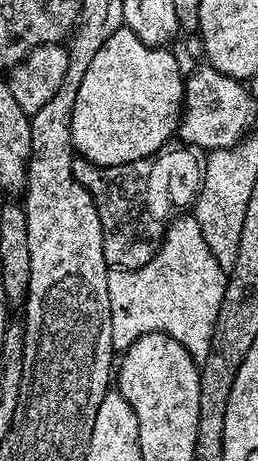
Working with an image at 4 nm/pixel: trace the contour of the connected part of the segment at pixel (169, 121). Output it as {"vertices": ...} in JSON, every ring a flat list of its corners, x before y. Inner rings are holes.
{"vertices":[[122,27,116,29,114,33,107,39,107,43,103,43,103,47,99,47,99,55,95,55,95,60,91,62,91,67,87,67,87,75,83,75,83,83,79,83,79,95,75,95,75,107,71,115,71,135,73,136,73,148,82,157,86,157,92,165,122,165,123,163,131,163,138,161,144,157,149,157,153,153,157,153,160,149,164,149,170,144,169,137,178,132,179,122,181,119,181,111,185,100,185,82,183,80,183,72,181,73,181,65,177,62,177,57,173,53,168,53,165,47,150,47,140,40,129,28]]}

